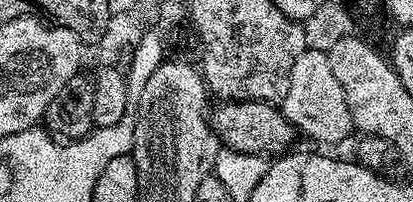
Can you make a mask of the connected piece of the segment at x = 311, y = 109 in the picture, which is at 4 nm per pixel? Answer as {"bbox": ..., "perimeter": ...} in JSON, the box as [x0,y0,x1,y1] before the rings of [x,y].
{"bbox":[279,46,354,144],"perimeter":[[[309,46],[303,54],[299,54],[299,58],[295,58],[295,66],[291,69],[291,86],[287,89],[287,98],[281,100],[279,107],[294,130],[321,144],[337,144],[354,135],[351,110],[347,106],[343,86],[339,86],[335,73],[331,71],[328,51],[321,49],[320,52]]]}

